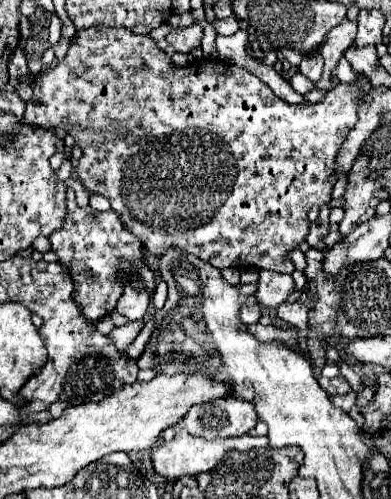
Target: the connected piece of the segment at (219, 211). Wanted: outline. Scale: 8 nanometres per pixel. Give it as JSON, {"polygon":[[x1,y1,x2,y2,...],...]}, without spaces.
{"polygon":[[88,28,88,30,80,30,76,34,76,38,78,38,76,44,70,46,62,64,48,70,46,74,36,76,34,94,26,102,24,124,48,128,48,130,62,128,76,140,76,144,84,150,80,164,76,168,78,178,90,192,102,194,104,198,110,200,112,210,120,216,120,222,142,240,144,248,150,254,160,256,166,248,176,246,176,248,182,248,182,250,202,258,204,262,208,262,220,270,228,268,228,266,232,266,232,268,254,266,254,268,268,268,274,272,292,274,294,264,286,256,292,250,296,250,308,236,308,226,310,226,308,210,312,206,324,204,332,194,332,186,336,180,334,178,336,154,338,154,344,138,348,136,348,130,352,130,352,126,358,118,358,108,362,106,362,98,368,92,372,92,372,88,374,88,372,82,368,82,368,78,364,78,364,76,358,76,358,80,352,84,340,84,340,86,332,88,324,96,324,100,318,104,308,102,308,104,292,106,288,102,282,102,276,94,272,94,272,90,268,90,268,86,264,86,264,82,260,82,260,78,256,78,248,70,244,70,236,64,230,64,230,62,222,62,216,58,204,58,204,60,194,60,184,68,176,68,170,62,170,56,162,48,158,48,156,40,152,40,150,36,134,34,126,28]]}

